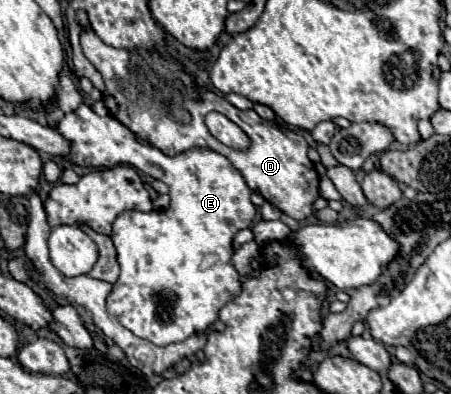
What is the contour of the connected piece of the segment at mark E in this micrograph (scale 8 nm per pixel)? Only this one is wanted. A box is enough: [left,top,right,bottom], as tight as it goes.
[58,104,256,346]

